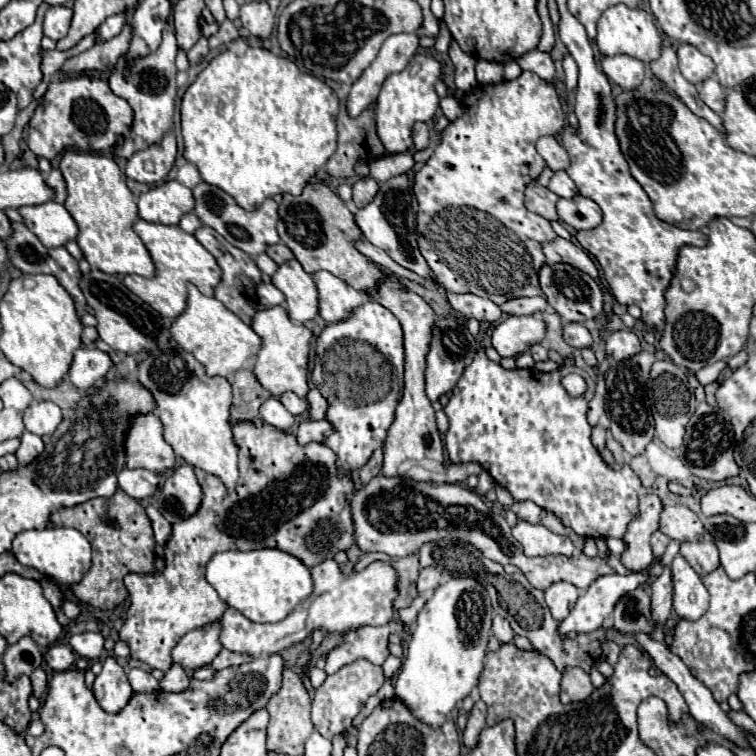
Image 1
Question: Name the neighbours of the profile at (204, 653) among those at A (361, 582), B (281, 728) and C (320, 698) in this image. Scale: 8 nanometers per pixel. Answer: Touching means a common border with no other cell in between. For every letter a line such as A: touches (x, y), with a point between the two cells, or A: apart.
A: touches (217, 635)
B: apart
C: apart

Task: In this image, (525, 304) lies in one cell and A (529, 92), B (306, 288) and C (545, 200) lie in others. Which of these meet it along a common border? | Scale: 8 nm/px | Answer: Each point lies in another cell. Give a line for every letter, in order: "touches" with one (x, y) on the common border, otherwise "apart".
A: touches (520, 297)
B: apart
C: apart

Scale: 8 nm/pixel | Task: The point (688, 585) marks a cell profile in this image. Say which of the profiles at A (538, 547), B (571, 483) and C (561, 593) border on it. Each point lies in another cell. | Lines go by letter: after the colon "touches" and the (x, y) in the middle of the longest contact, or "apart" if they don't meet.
A: apart
B: apart
C: apart

